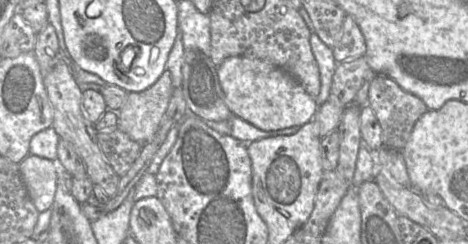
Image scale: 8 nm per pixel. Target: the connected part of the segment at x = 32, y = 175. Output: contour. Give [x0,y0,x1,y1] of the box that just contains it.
[18,154,58,212]

